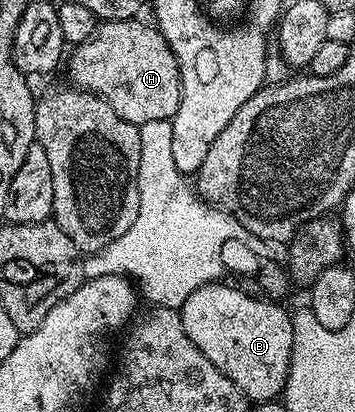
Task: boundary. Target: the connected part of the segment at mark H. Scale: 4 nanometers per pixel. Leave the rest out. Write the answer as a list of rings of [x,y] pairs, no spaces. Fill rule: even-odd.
[[[139,18],[110,19],[101,22],[95,33],[86,41],[75,44],[71,48],[72,60],[68,63],[68,71],[72,74],[71,82],[81,91],[102,97],[126,121],[137,125],[146,121],[162,121],[171,119],[180,104],[180,70],[178,61],[170,49],[170,45],[162,37],[160,28],[151,22],[140,23]]]

